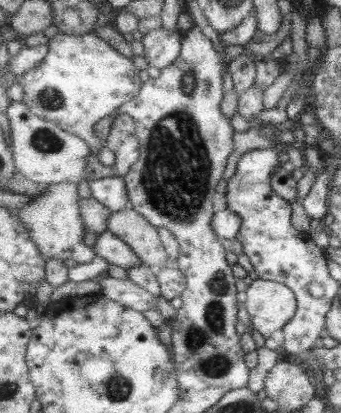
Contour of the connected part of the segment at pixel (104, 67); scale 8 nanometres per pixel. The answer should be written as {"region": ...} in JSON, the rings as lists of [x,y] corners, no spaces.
{"region":[[[92,32],[80,34],[79,37],[57,35],[48,42],[47,47],[49,50],[46,57],[37,63],[36,67],[16,79],[16,83],[22,86],[24,92],[23,104],[34,115],[54,122],[68,133],[80,137],[96,151],[96,157],[88,161],[88,167],[84,171],[86,180],[104,177],[123,179],[139,158],[138,143],[134,143],[134,149],[114,151],[116,163],[104,166],[104,163],[97,159],[97,153],[105,148],[105,145],[100,143],[101,139],[96,137],[93,127],[98,120],[114,113],[123,103],[138,95],[143,84],[138,77],[140,70],[134,66],[132,59],[120,54]]]}

